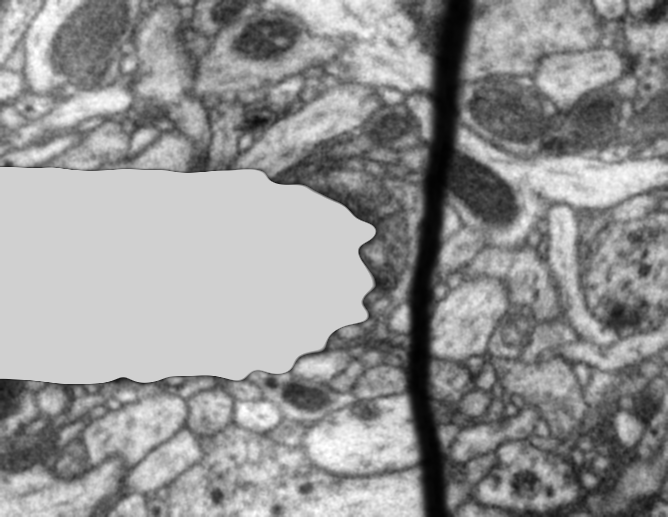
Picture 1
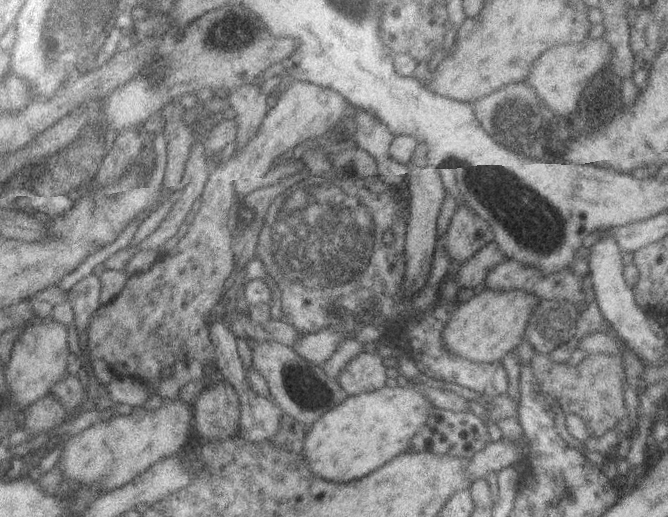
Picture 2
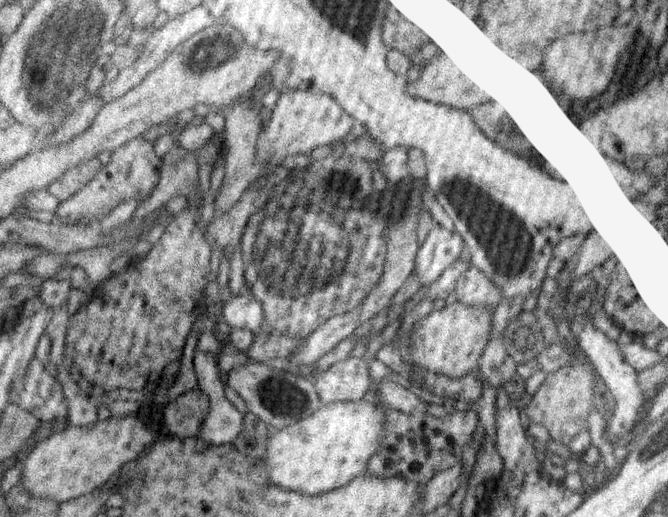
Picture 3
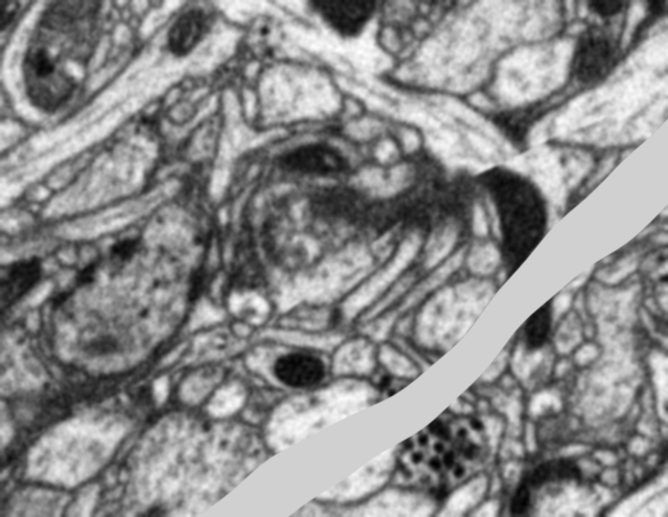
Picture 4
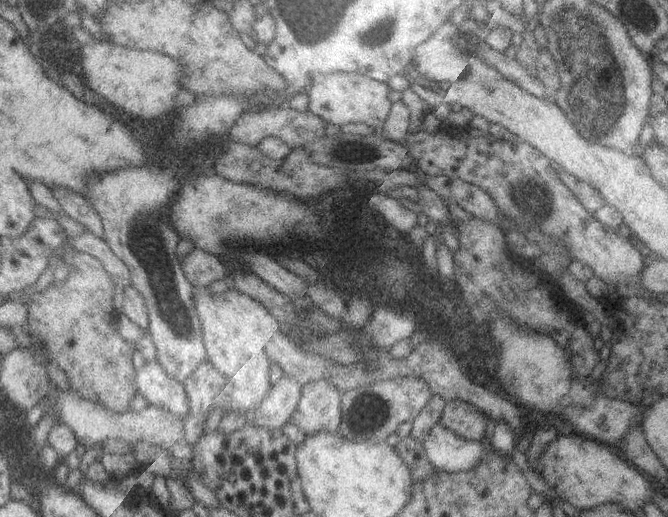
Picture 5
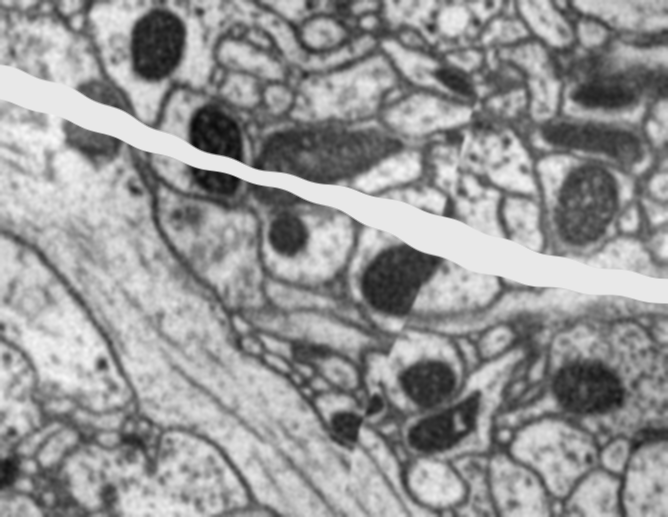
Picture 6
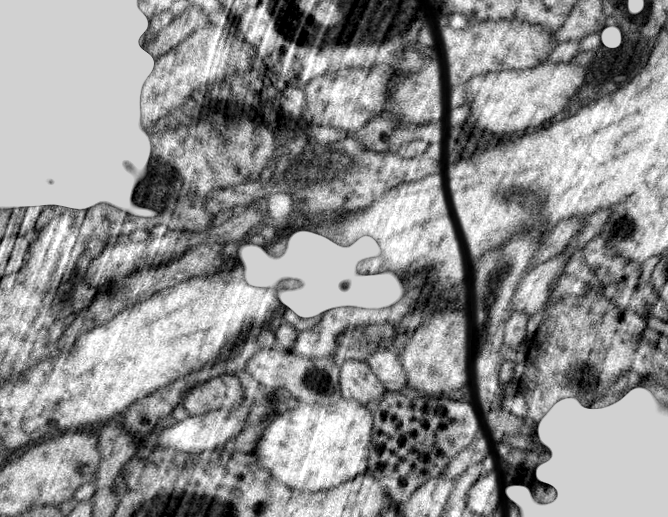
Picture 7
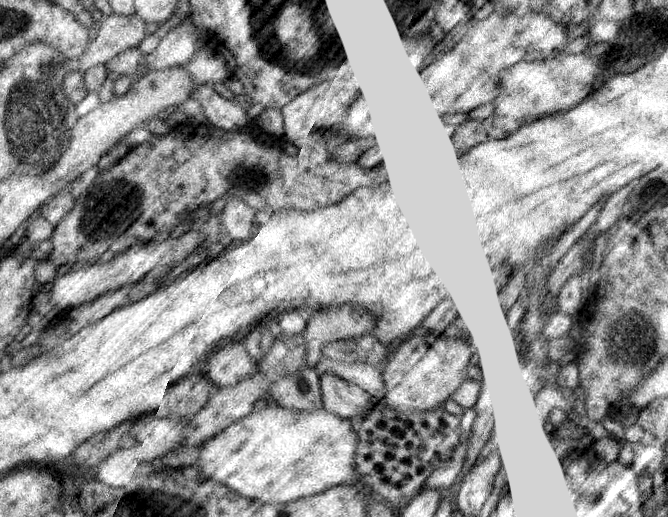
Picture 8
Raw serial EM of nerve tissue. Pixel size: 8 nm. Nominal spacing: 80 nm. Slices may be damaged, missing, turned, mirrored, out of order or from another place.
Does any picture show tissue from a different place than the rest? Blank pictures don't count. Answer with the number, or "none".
6

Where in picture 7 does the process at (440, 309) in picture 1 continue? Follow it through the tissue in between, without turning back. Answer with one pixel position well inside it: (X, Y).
(453, 349)

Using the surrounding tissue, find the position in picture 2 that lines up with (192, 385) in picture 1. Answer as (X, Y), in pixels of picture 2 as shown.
(203, 382)

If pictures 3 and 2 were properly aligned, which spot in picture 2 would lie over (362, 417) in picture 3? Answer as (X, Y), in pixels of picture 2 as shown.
(387, 406)

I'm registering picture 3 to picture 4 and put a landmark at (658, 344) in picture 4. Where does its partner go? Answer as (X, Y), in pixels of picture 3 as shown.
(615, 352)

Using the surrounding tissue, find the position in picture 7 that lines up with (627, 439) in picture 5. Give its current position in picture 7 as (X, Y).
(17, 433)

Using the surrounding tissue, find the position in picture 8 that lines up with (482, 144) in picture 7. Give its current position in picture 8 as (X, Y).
(528, 125)

